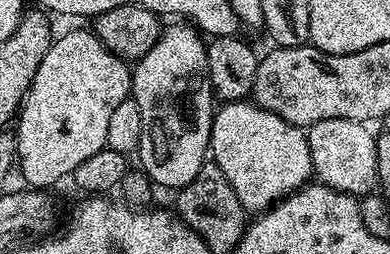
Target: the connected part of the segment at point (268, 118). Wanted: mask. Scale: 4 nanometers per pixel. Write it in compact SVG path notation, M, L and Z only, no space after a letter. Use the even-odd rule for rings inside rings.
M251 99L229 101L214 110L209 153L215 165L225 171L225 179L229 179L233 191L237 191L237 199L241 199L244 209L251 215L270 209L275 202L303 188L313 177L306 132L300 126L290 125L285 119L273 115L273 111L262 109Z

